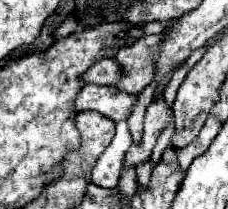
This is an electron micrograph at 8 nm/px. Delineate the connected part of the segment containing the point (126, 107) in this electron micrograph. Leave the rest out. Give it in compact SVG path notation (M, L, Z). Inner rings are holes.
M84 85L74 101L74 107L76 111L98 111L116 123L116 121L124 121L130 115L134 101L136 95L118 91L116 87Z

